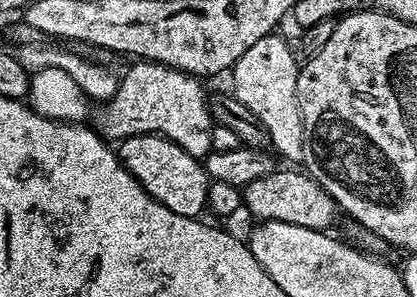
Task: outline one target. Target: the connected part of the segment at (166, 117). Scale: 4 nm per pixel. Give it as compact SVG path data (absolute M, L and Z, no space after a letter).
M134 61L131 64L126 76L121 76L115 95L105 106L95 106L98 108L92 120L94 130L107 141L121 141L130 135L160 134L176 141L192 157L205 160L211 152L215 122L210 117L208 91L202 88L203 80L175 67L165 67L163 63Z

